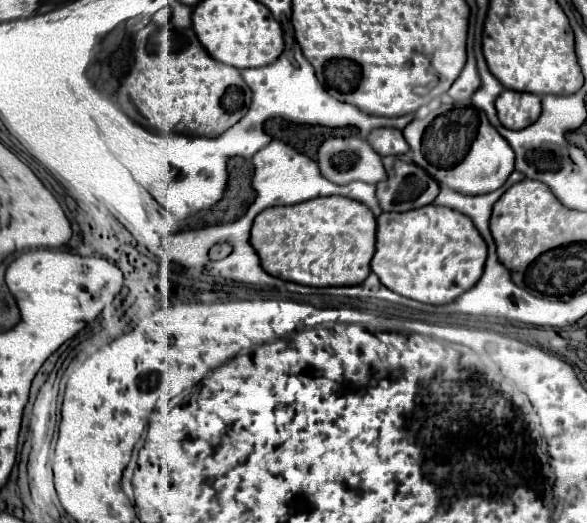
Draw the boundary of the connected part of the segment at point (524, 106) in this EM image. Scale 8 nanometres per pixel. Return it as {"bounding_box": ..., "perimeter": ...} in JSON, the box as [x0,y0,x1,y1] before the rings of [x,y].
{"bounding_box":[495,91,541,129],"perimeter":[[[503,91],[495,103],[499,121],[507,129],[525,129],[541,115],[541,97],[531,93]]]}

